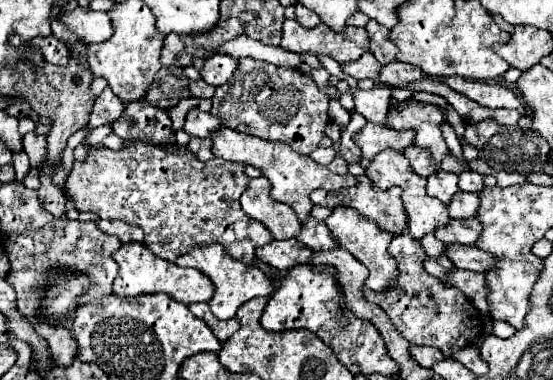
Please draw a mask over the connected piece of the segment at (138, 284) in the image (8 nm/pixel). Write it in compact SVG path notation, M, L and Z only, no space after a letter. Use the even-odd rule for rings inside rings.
M127 242L113 252L113 260L119 264L119 276L113 282L113 294L119 298L127 296L141 296L141 294L157 294L165 292L177 302L191 304L191 302L209 302L213 298L213 282L199 270L181 268L167 260L161 260L149 252L143 242Z

